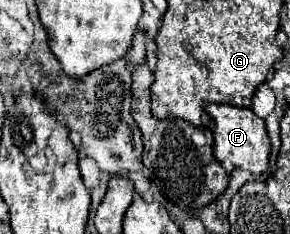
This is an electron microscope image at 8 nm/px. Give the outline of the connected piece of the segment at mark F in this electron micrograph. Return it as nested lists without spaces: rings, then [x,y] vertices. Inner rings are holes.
[[[207,103],[207,113],[215,123],[215,129],[213,129],[215,159],[219,159],[223,169],[231,171],[233,167],[241,167],[251,171],[253,175],[263,173],[269,165],[269,151],[271,151],[271,141],[265,131],[263,119],[259,119],[251,109],[221,105],[221,103]]]

